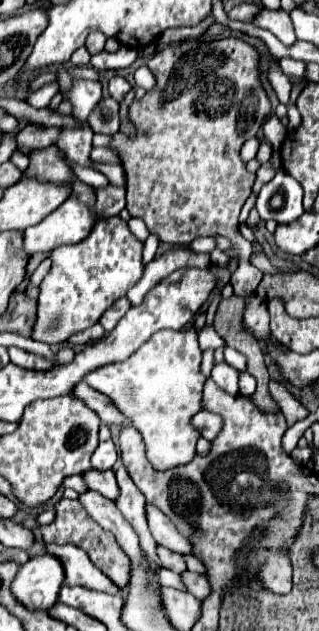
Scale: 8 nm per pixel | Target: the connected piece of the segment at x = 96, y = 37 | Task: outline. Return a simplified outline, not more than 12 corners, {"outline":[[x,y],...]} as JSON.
{"outline":[[93,32],[85,40],[89,54],[103,52],[105,36]]}

